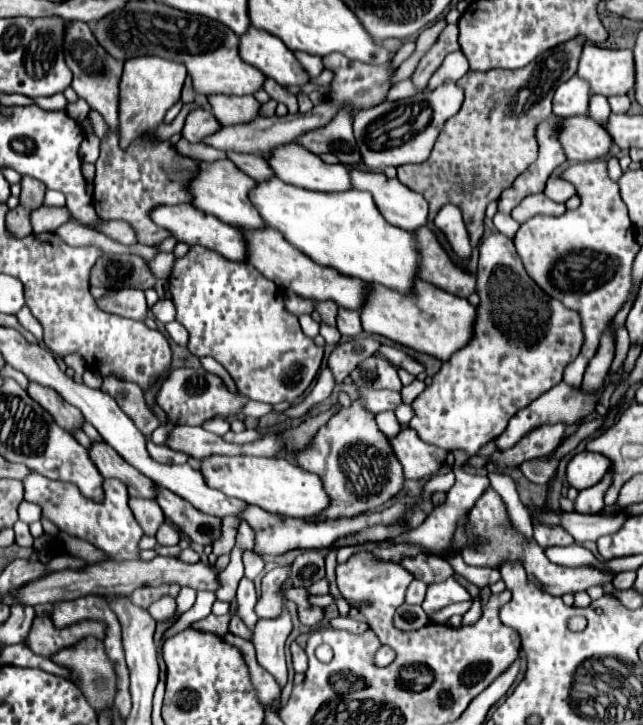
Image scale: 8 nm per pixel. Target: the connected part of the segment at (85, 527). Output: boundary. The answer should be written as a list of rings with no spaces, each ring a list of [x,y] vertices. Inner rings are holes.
[[[33,472],[23,480],[24,499],[41,506],[41,518],[47,518],[53,522],[59,530],[73,534],[77,538],[89,540],[97,548],[105,550],[113,560],[137,560],[137,542],[143,536],[141,526],[131,514],[129,508],[129,496],[127,488],[119,480],[105,480],[105,502],[97,504],[85,498],[77,486],[65,484],[65,482],[55,482],[45,476]]]

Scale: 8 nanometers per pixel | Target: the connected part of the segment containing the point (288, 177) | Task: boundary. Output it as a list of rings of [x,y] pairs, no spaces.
[[[295,142],[273,148],[273,158],[267,158],[267,162],[273,166],[277,178],[299,188],[319,192],[341,192],[351,188],[347,166],[325,164],[317,154]]]

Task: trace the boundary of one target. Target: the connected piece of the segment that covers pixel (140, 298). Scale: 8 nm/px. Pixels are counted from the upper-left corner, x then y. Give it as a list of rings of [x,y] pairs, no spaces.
[[[107,290],[107,294],[97,300],[97,306],[105,312],[133,320],[143,320],[147,316],[147,304],[141,290]]]

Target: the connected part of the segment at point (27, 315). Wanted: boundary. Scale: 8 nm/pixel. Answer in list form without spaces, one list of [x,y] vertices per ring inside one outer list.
[[[23,306],[15,316],[21,322],[21,326],[25,326],[25,330],[29,330],[31,334],[35,334],[35,338],[39,342],[43,342],[43,328],[41,328],[41,324],[37,322],[37,318],[31,314],[31,310],[27,306]]]

